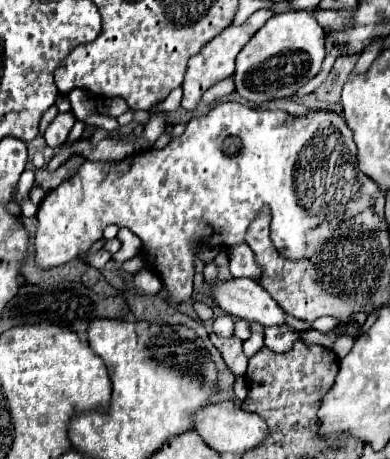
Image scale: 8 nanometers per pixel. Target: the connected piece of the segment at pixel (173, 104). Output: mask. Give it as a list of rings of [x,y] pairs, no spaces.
[[[175,88],[157,108],[151,108],[149,112],[153,114],[153,112],[173,112],[173,110],[177,110],[179,108],[179,104],[181,104],[181,88]]]

